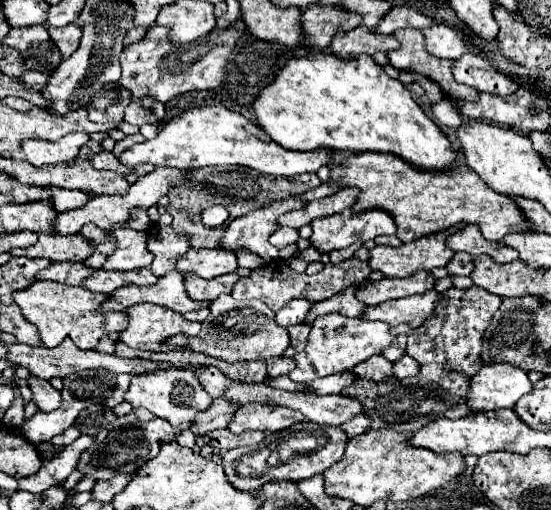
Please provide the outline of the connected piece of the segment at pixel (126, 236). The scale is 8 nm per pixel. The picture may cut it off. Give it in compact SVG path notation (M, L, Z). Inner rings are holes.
M130 227L116 229L112 239L116 241L116 251L106 257L102 269L106 271L130 271L138 267L150 267L152 255L146 249L146 233L134 231Z

